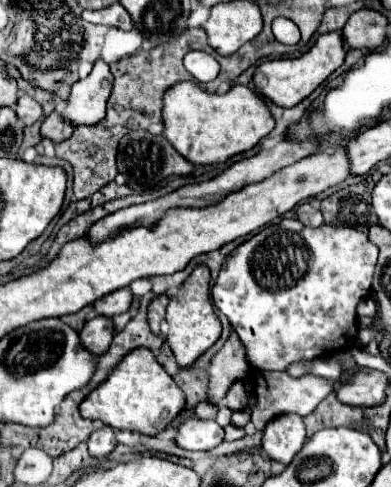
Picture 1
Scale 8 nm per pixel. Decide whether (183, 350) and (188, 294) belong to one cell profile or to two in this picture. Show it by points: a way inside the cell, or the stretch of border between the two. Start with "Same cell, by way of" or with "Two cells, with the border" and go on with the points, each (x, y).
Same cell, by way of (183, 322)

